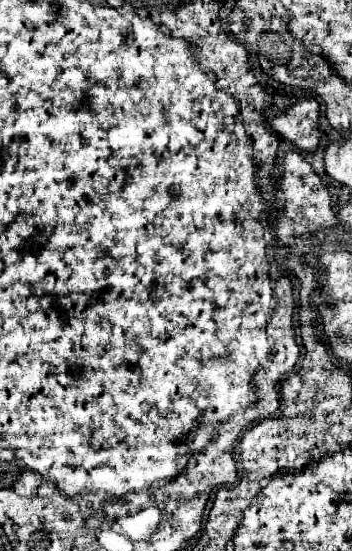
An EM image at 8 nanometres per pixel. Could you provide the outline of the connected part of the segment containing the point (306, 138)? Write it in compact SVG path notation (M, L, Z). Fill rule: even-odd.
M314 98L298 100L292 110L270 120L270 126L286 140L290 140L300 152L314 154L320 146L320 128L318 128L320 108Z

